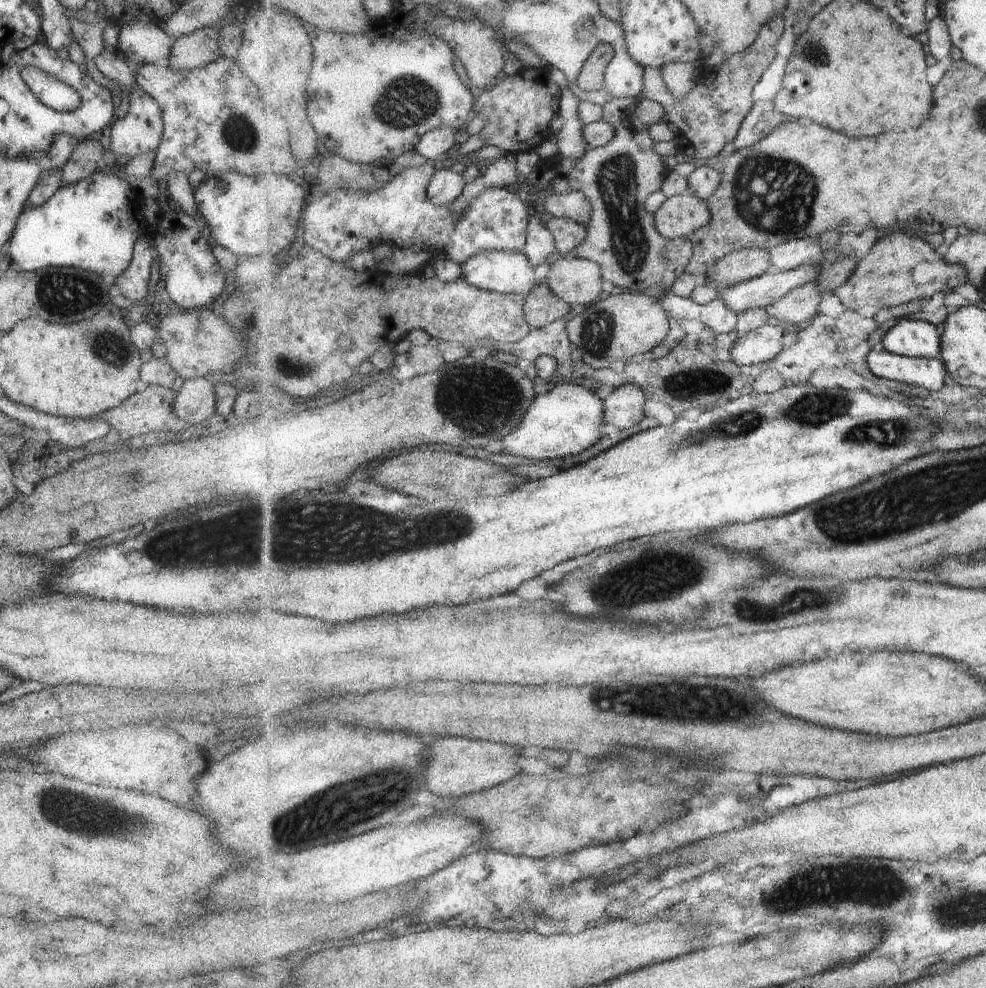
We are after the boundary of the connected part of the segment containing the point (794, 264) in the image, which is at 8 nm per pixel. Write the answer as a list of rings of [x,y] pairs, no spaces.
[[[807,237],[789,241],[770,248],[770,257],[775,270],[789,271],[815,261],[821,254],[818,238]]]

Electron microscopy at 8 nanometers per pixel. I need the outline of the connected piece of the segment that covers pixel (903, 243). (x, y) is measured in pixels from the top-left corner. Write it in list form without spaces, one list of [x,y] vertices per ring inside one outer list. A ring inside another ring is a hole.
[[[895,232],[879,239],[873,250],[857,263],[849,280],[833,292],[849,309],[857,310],[867,304],[886,309],[911,300],[929,299],[936,292],[947,294],[969,282],[965,265],[951,264],[917,236]]]

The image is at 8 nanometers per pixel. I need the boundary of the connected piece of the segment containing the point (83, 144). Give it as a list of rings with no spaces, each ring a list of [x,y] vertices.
[[[95,135],[77,141],[68,159],[61,166],[60,186],[88,178],[97,169],[97,162],[102,161],[102,148]]]

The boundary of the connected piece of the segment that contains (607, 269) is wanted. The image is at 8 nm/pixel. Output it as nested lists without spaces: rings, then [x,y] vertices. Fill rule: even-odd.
[[[618,98],[610,100],[604,106],[604,115],[603,120],[611,123],[616,128],[615,138],[604,147],[597,147],[594,149],[589,148],[589,150],[576,161],[572,161],[569,157],[563,156],[561,154],[557,155],[552,161],[552,167],[556,172],[556,175],[552,179],[552,188],[551,191],[560,195],[564,195],[569,191],[579,191],[585,193],[585,196],[588,196],[588,199],[592,204],[592,221],[588,226],[588,235],[584,240],[584,244],[578,246],[574,251],[574,254],[579,257],[583,257],[597,264],[600,264],[602,275],[604,276],[604,280],[609,280],[613,285],[623,288],[631,288],[631,290],[637,290],[639,292],[655,292],[656,290],[667,290],[671,289],[675,280],[677,280],[678,274],[686,271],[688,264],[691,262],[691,259],[694,255],[694,244],[693,241],[688,237],[679,237],[676,239],[669,239],[663,233],[660,233],[656,227],[656,216],[653,213],[648,211],[646,207],[646,202],[651,193],[656,193],[662,190],[662,184],[666,179],[666,174],[669,172],[667,169],[667,165],[663,162],[663,158],[661,155],[654,149],[655,142],[651,140],[651,136],[649,136],[649,127],[638,117],[636,110],[639,108],[640,98]]]

